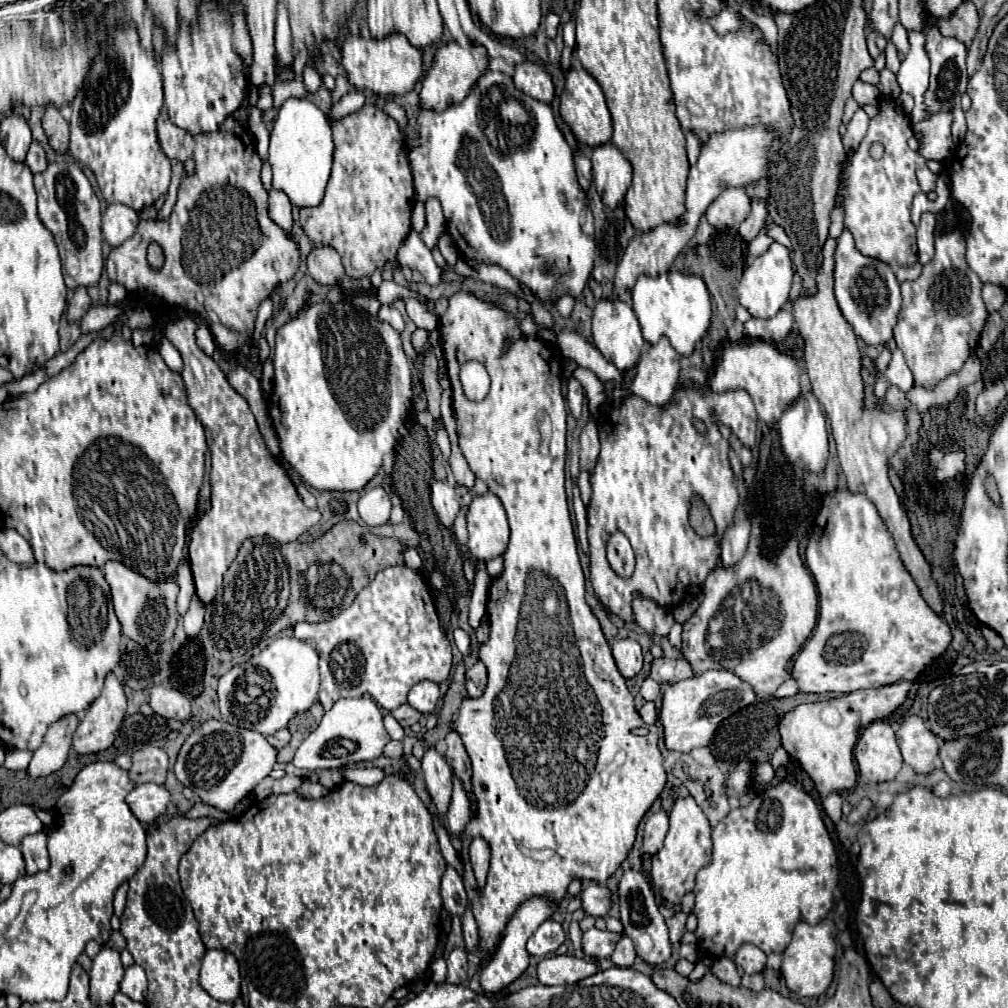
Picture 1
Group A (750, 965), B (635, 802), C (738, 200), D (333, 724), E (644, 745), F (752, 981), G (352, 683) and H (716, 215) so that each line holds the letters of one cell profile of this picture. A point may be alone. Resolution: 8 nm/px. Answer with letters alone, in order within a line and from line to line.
A
B E
C H
D
F
G

